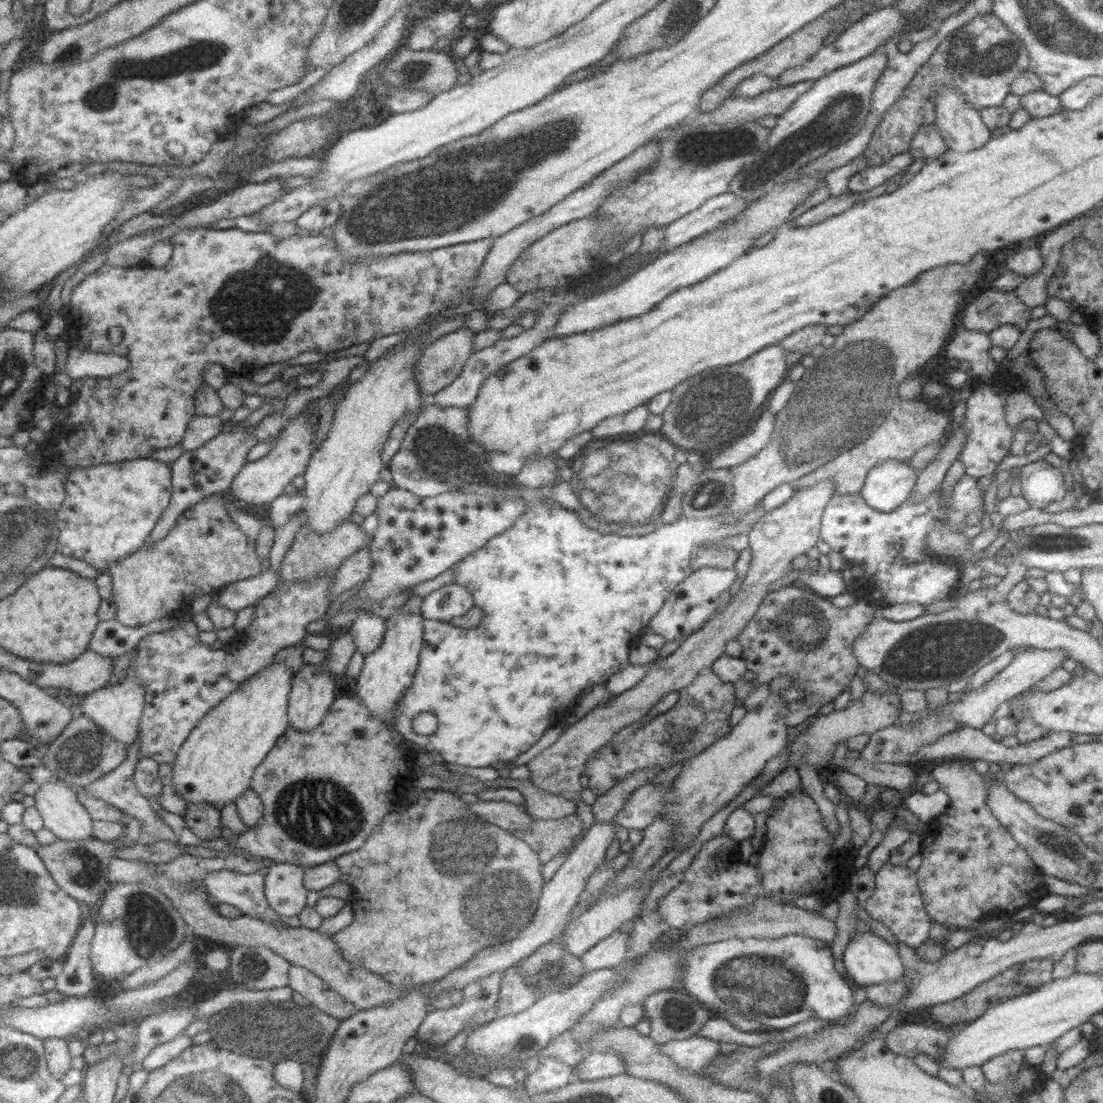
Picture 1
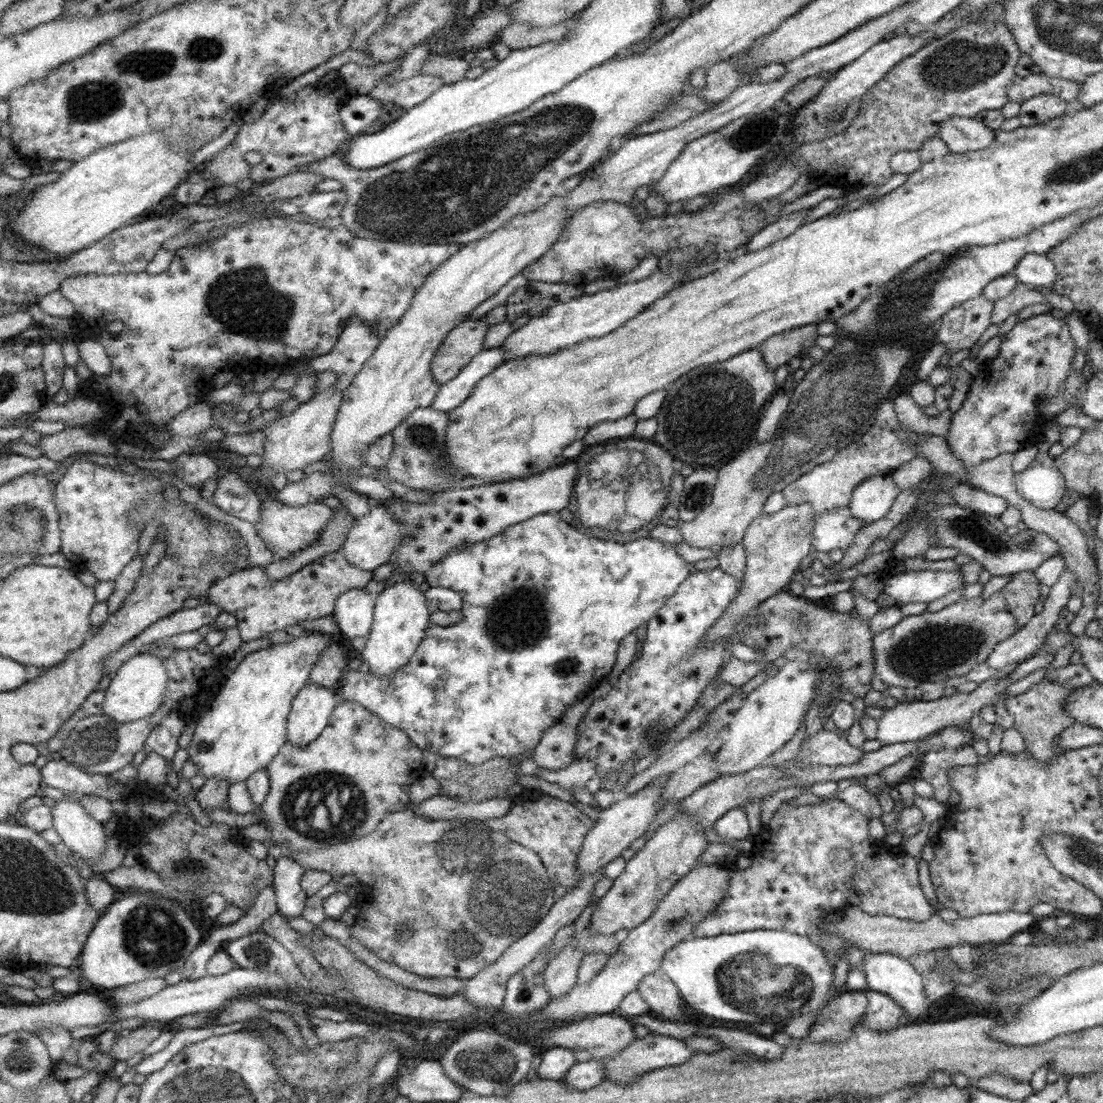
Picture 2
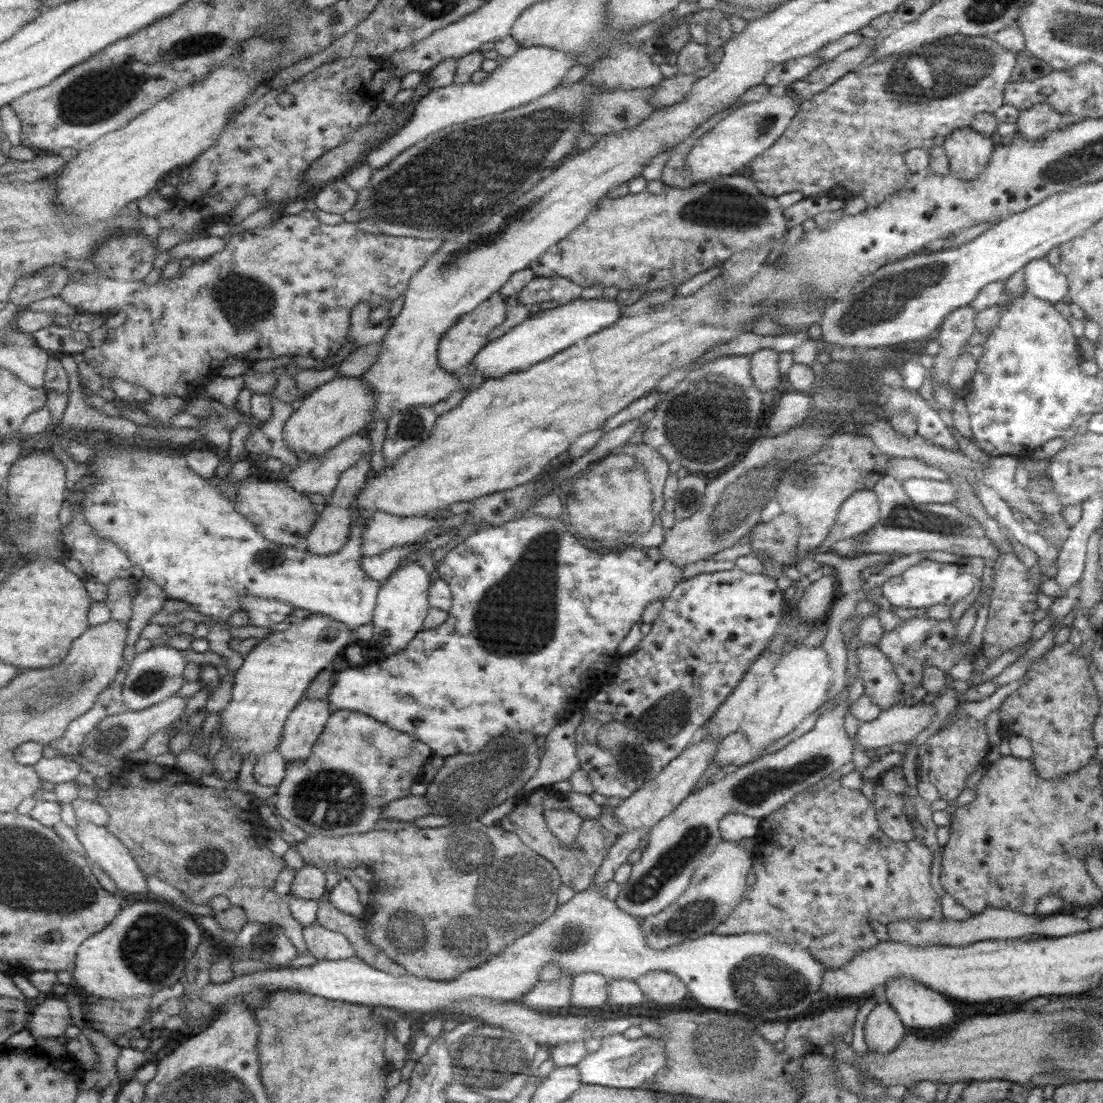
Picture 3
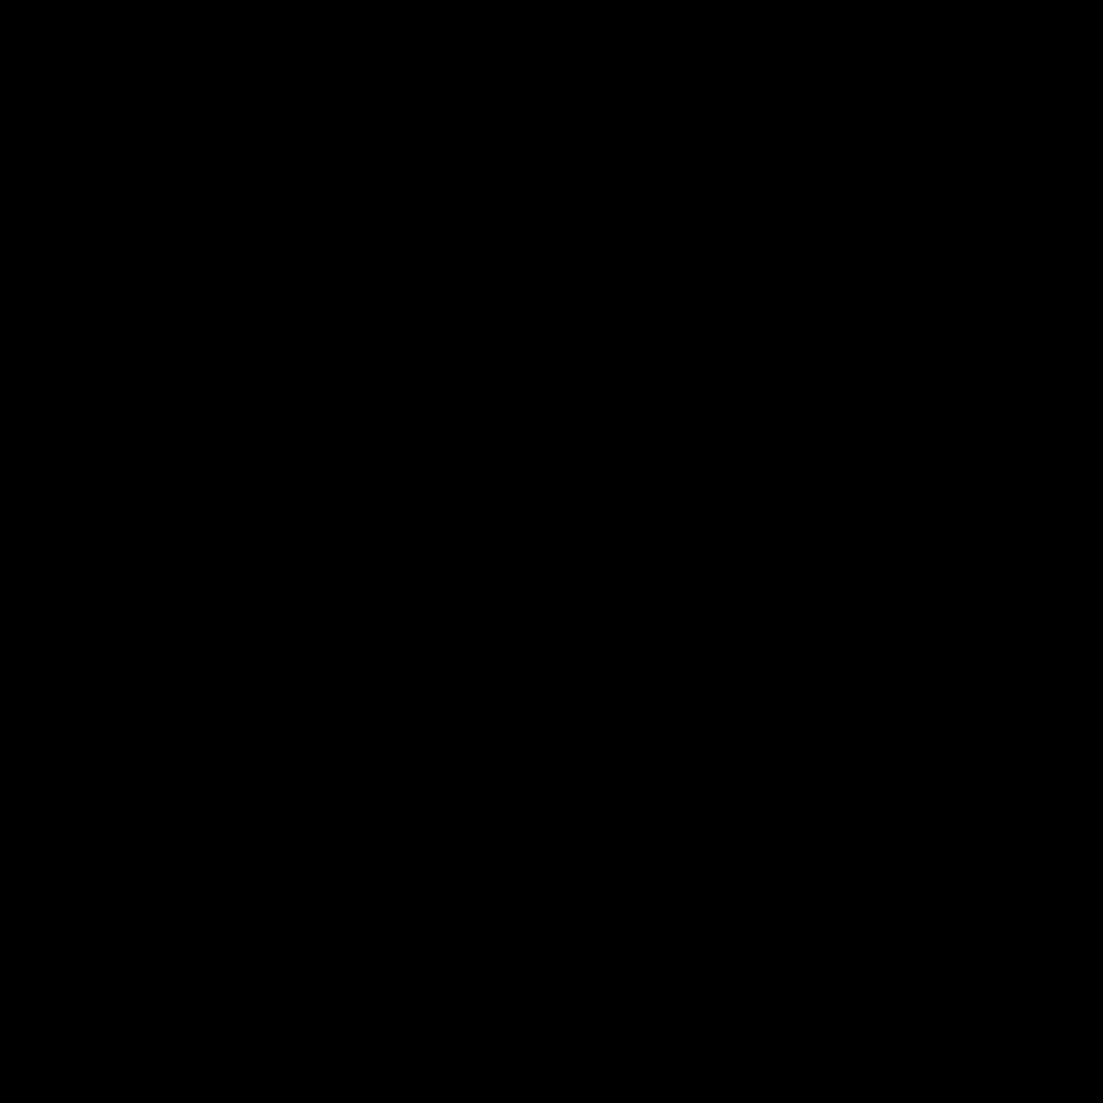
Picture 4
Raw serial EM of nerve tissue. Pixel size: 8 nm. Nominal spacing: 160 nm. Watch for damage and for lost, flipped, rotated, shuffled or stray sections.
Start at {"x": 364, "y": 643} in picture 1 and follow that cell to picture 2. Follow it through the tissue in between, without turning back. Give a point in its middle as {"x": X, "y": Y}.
{"x": 355, "y": 613}

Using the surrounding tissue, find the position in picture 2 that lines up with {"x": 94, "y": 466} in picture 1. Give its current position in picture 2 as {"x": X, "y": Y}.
{"x": 94, "y": 466}

